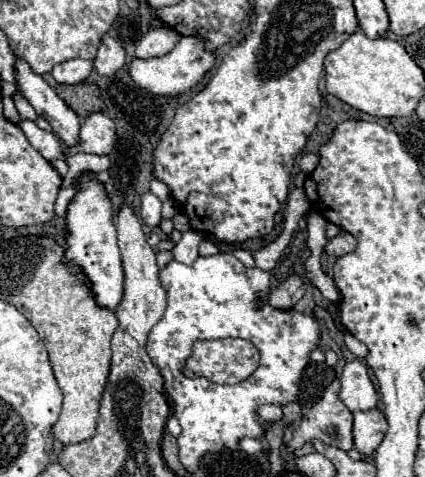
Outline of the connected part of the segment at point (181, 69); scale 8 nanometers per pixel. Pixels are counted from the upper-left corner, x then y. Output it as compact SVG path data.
M181 36L177 46L169 54L151 60L139 60L139 58L133 60L129 66L129 74L141 88L147 88L153 94L179 96L179 94L187 94L193 86L197 86L203 80L203 76L213 68L213 64L215 64L215 52L205 50L203 38Z

